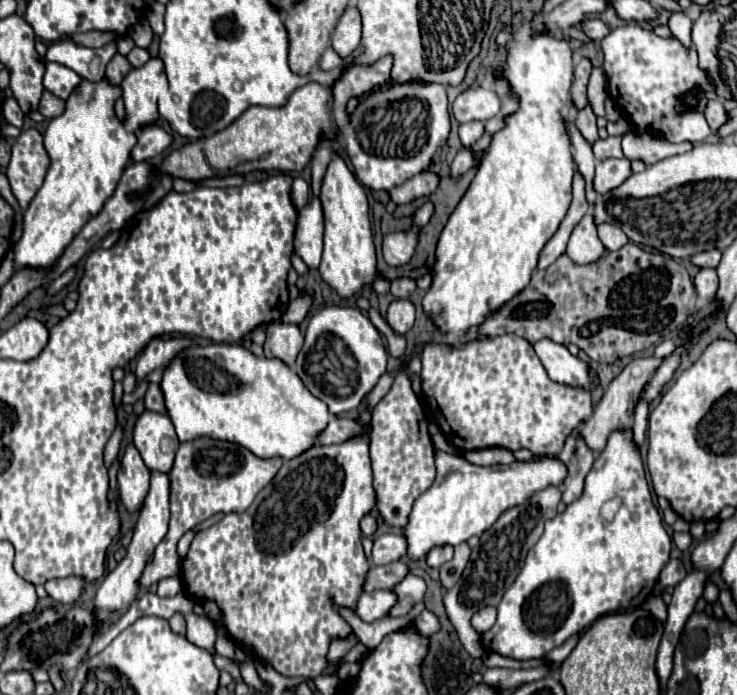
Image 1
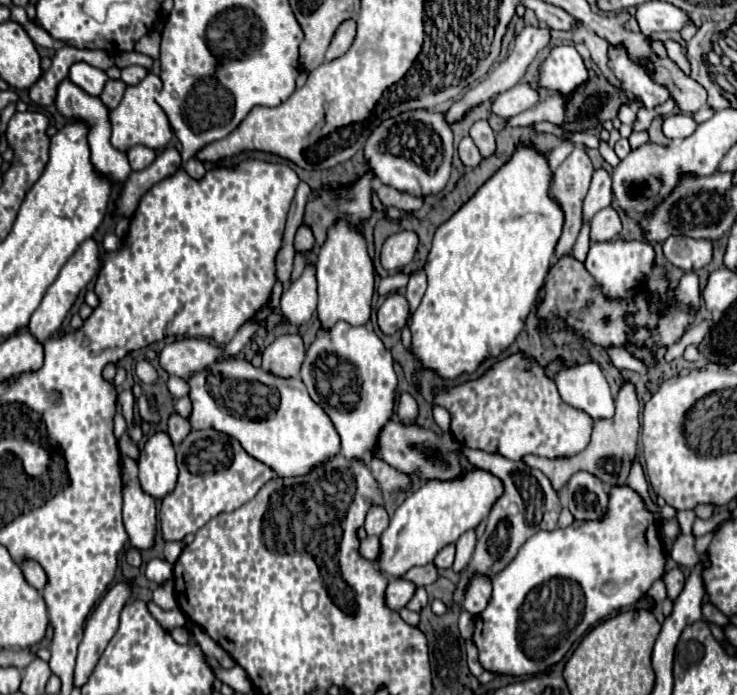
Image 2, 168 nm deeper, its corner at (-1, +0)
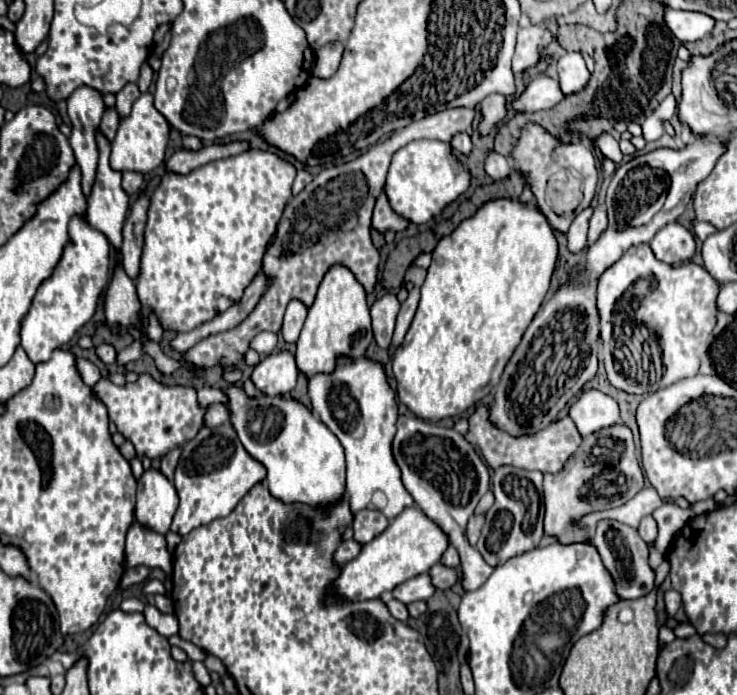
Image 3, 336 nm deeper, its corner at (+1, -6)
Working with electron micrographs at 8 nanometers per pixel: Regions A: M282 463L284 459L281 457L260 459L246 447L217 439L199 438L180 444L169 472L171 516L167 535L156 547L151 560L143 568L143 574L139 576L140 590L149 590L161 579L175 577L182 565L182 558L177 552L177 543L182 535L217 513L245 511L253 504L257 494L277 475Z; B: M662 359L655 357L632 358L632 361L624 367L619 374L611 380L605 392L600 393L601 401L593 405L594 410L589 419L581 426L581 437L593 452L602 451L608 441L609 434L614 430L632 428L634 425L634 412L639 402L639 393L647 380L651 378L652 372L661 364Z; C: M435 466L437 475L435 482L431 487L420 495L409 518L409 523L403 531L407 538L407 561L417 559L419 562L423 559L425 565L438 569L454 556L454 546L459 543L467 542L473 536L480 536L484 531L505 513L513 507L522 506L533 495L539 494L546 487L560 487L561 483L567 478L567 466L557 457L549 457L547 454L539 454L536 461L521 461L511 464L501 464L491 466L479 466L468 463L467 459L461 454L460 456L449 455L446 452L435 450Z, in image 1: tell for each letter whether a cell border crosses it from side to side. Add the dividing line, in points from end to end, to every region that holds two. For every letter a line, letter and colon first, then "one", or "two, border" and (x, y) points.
A: one
B: one
C: two, border (453, 546), (445, 543), (433, 546), (423, 558)

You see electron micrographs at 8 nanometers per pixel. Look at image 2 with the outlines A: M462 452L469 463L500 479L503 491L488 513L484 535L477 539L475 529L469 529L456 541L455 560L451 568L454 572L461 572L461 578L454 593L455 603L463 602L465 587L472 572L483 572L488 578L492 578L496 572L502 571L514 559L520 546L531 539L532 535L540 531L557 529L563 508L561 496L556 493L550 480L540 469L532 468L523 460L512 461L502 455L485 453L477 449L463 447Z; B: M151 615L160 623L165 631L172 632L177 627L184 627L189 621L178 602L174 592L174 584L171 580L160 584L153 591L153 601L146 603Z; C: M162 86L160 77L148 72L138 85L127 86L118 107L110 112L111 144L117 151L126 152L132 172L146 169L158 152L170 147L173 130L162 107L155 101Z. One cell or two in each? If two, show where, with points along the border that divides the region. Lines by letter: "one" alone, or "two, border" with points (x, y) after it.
A: two, border (477, 539), (474, 550), (462, 572)
B: two, border (152, 601), (165, 610), (177, 607)
C: two, border (126, 152), (132, 146), (142, 145), (151, 148), (157, 153)

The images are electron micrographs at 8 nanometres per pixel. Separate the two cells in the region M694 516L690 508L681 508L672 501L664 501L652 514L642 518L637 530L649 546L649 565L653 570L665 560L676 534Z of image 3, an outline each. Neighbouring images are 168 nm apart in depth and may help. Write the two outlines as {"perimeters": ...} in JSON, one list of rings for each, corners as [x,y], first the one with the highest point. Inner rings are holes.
{"perimeters":[[[[664,501],[651,515],[656,520],[658,533],[656,540],[649,546],[649,565],[656,570],[669,554],[676,534],[695,515],[690,508],[681,508],[672,501]]],[[[651,514],[645,515],[644,518],[642,518],[637,530],[641,539],[643,539],[648,546],[656,540],[658,528],[656,520],[654,520],[654,517],[652,517]]]]}

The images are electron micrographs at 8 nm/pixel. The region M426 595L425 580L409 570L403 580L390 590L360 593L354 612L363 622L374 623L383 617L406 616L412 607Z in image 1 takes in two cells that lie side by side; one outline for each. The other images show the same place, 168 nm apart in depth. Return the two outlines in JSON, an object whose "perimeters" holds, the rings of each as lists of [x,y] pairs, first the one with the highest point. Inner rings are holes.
{"perimeters":[[[[409,570],[403,580],[396,583],[390,590],[396,596],[396,603],[389,609],[387,616],[399,618],[406,616],[416,603],[422,601],[426,595],[426,584],[423,578]]],[[[375,590],[360,593],[354,612],[363,622],[374,623],[387,616],[387,612],[396,603],[391,590]]]]}

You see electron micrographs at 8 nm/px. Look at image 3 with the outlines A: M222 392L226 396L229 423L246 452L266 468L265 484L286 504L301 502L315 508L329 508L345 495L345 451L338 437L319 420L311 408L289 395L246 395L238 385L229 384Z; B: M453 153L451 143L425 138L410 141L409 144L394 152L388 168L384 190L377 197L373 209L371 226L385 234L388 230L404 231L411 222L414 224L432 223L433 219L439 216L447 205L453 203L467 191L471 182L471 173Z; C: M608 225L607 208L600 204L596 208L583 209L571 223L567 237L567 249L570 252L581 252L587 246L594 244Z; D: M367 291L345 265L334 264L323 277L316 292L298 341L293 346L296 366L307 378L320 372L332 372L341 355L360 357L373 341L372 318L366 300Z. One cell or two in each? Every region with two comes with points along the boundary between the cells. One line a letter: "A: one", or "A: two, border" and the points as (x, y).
A: one
B: two, border (384, 189), (390, 207), (410, 222)
C: two, border (594, 208), (588, 221), (586, 234), (586, 243), (588, 245)
D: one

